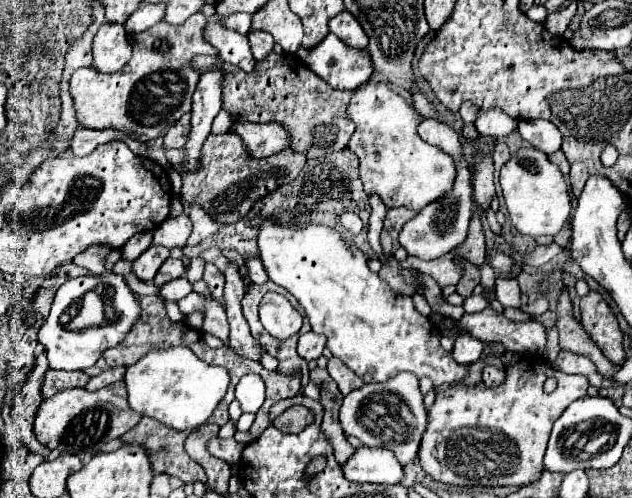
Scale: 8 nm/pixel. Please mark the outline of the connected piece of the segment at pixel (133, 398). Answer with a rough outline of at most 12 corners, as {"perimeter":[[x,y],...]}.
{"perimeter":[[190,348],[126,368],[128,404],[174,430],[196,430],[230,374]]}

